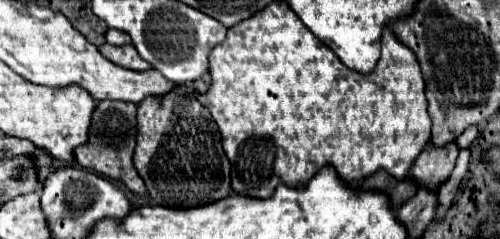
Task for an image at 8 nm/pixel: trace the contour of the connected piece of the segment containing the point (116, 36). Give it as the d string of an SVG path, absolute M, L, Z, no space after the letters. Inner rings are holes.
M110 28L106 32L106 42L110 44L116 44L116 46L124 46L124 44L130 44L130 36L122 30L116 30L116 28Z

